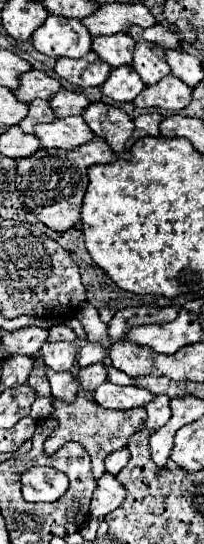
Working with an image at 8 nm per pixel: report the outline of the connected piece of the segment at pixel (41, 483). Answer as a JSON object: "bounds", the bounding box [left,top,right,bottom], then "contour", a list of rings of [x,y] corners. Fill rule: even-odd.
{"bounds":[22,467,68,501],"contour":[[[32,467],[22,475],[26,501],[56,501],[68,489],[68,479],[54,467]]]}

